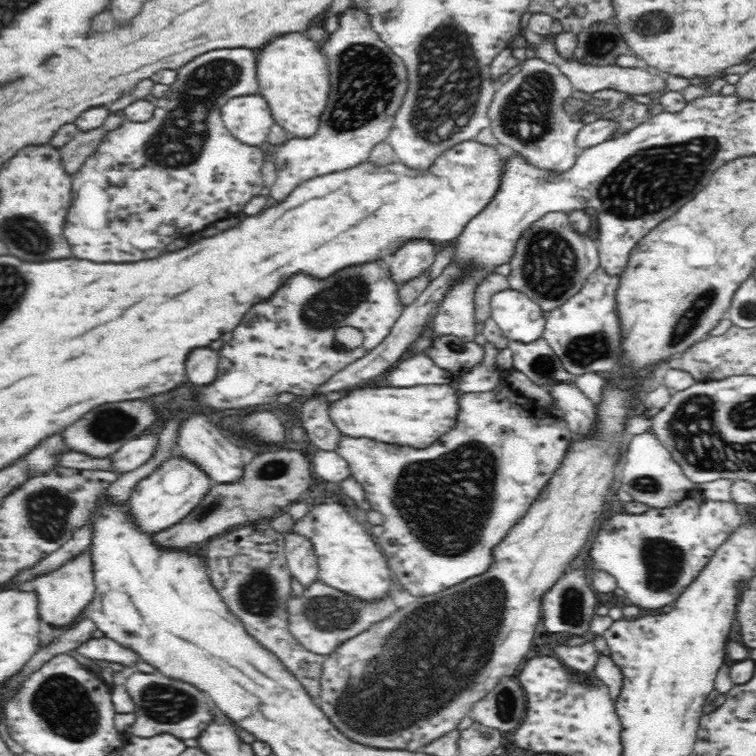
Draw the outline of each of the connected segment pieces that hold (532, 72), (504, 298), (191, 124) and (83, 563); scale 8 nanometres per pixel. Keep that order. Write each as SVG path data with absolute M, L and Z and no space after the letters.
M536 57L527 59L520 72L510 76L504 84L497 84L492 102L487 107L492 132L500 145L508 146L527 164L546 173L565 173L574 166L582 149L576 145L577 132L585 124L576 121L566 100L572 95L572 83L558 67Z
M512 288L492 295L490 312L490 317L510 341L528 344L544 332L545 318L538 303Z
M248 48L216 50L216 52L202 54L202 56L194 58L194 62L188 62L186 66L182 66L178 70L178 78L172 83L172 86L169 86L168 94L165 94L156 102L154 114L151 114L150 118L144 120L144 122L132 122L124 118L119 128L105 132L105 138L99 142L96 151L89 156L78 171L71 174L72 206L68 210L68 218L66 218L66 226L64 226L63 232L64 236L68 238L68 244L72 246L72 254L76 258L92 260L92 262L136 262L136 260L156 258L176 238L188 236L196 230L206 228L214 220L224 220L226 216L230 216L234 212L240 212L252 196L258 196L262 192L262 188L265 188L262 184L262 166L264 166L264 161L270 157L270 154L264 154L260 148L246 146L246 144L239 142L225 128L221 117L222 105L226 104L230 98L248 96L248 94L258 92L256 60L258 60L258 54L254 50L248 50Z
M88 550L65 562L60 568L52 572L41 574L30 581L38 595L39 620L44 628L51 631L62 631L77 624L84 616L84 610L94 598L94 573L90 565Z

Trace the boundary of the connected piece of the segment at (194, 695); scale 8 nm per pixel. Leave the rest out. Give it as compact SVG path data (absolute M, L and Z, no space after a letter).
M136 670L126 680L124 688L135 704L135 721L127 731L134 736L150 738L156 734L168 733L186 741L189 738L197 739L214 722L206 694L190 684L172 680L160 673L146 674Z

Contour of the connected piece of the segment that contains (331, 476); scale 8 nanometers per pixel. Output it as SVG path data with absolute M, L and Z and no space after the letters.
M318 449L312 458L312 468L324 480L325 485L329 484L334 488L351 478L349 464L336 451Z

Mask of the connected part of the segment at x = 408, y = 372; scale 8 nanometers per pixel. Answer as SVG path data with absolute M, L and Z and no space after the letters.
M416 354L410 360L398 362L398 368L390 370L384 376L384 386L418 386L418 384L450 384L450 371L436 366L430 357L426 358L426 355Z

